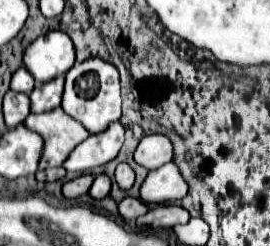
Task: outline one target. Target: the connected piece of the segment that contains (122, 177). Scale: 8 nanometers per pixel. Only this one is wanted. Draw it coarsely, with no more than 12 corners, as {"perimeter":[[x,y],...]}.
{"perimeter":[[127,163],[117,165],[115,181],[131,189],[135,173]]}

